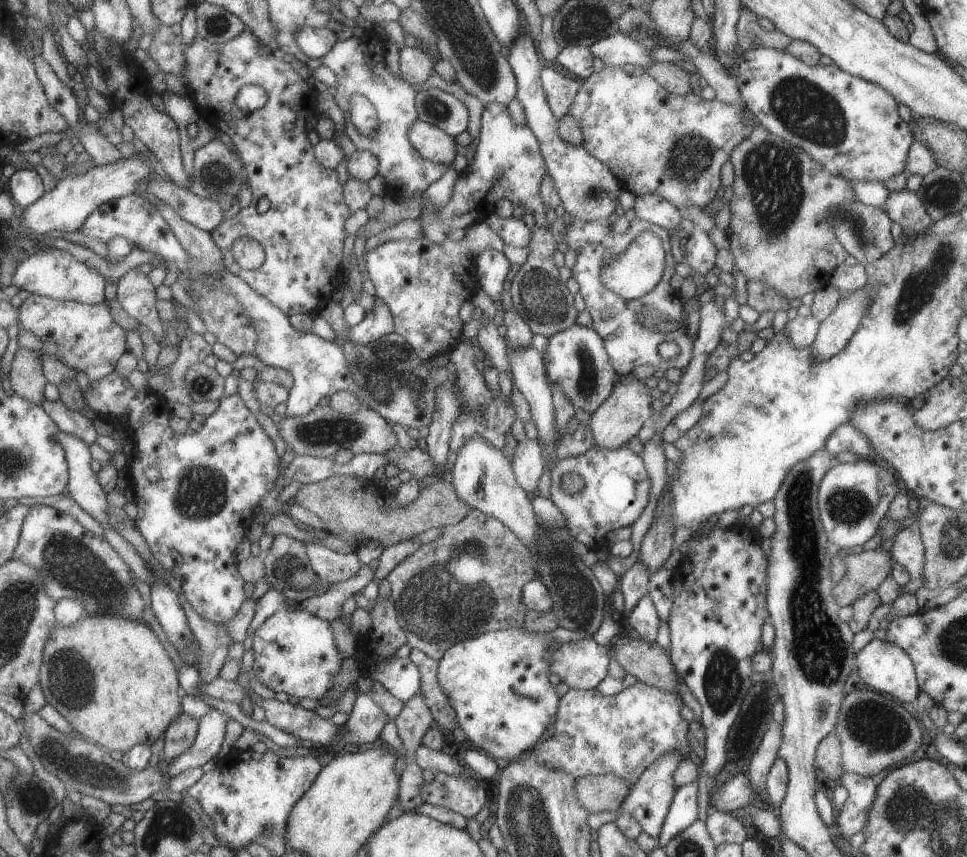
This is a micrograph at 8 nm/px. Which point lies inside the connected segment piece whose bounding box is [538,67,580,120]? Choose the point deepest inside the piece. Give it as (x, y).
(558, 90)

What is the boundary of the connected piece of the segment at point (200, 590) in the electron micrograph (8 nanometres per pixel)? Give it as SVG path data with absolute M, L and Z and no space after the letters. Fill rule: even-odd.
M115 371L89 381L87 388L82 391L82 397L85 406L103 421L118 425L119 419L125 416L121 426L132 445L132 451L129 456L121 458L120 465L126 471L127 487L138 508L134 525L153 558L171 576L179 578L183 598L195 610L195 614L204 621L224 624L247 599L242 589L244 580L241 580L236 567L235 546L246 536L259 500L271 493L281 469L279 456L269 436L237 393L221 398L217 410L205 417L199 431L181 434L172 431L168 425L171 413L162 395L147 386L142 390L131 387L127 379L121 378ZM150 466L155 466L159 471L159 478L152 482L143 475L143 471Z

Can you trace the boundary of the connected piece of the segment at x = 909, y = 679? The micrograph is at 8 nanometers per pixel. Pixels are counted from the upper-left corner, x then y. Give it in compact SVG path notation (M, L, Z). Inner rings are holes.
M871 639L856 654L856 669L861 682L865 682L869 689L877 690L877 693L889 695L900 703L909 706L912 700L919 694L918 684L914 673L914 666L909 656L891 641Z

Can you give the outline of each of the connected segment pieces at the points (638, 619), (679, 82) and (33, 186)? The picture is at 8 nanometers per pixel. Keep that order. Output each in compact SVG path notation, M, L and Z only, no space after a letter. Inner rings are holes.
M648 593L639 598L626 617L629 626L639 634L641 639L649 642L655 640L659 617Z
M655 61L645 72L667 92L682 95L690 92L687 68L682 64Z
M33 169L14 170L7 180L7 186L13 202L23 208L33 204L45 191L41 178Z

